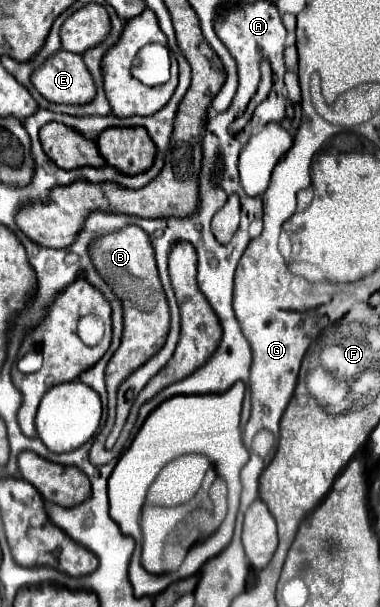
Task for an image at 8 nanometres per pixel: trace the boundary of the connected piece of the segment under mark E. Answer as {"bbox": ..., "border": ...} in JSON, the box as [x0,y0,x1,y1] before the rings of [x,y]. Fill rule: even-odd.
{"bbox":[30,51,94,105],"border":[[[58,51],[48,57],[30,77],[36,91],[52,103],[82,105],[94,99],[94,81],[82,61],[82,55]]]}

